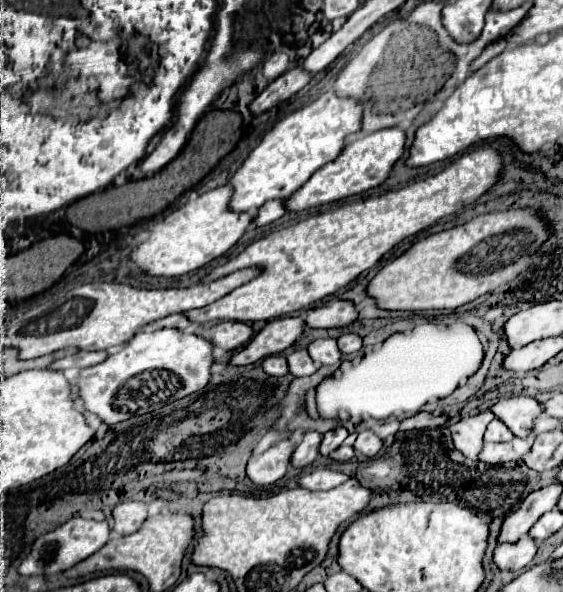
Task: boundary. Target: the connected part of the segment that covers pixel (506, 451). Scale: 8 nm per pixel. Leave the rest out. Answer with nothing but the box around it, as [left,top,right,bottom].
[479,436,531,464]

